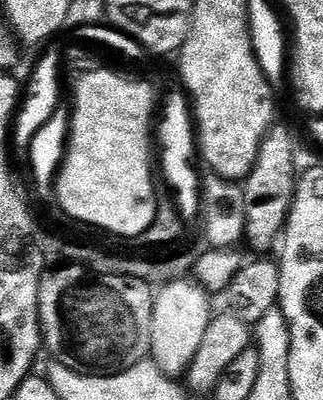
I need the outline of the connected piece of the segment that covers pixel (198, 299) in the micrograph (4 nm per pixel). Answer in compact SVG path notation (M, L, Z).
M195 280L168 282L160 290L163 291L158 291L155 299L151 354L155 365L160 366L165 373L183 376L197 356L197 348L201 348L201 340L205 340L205 332L211 324L211 298L208 291Z

